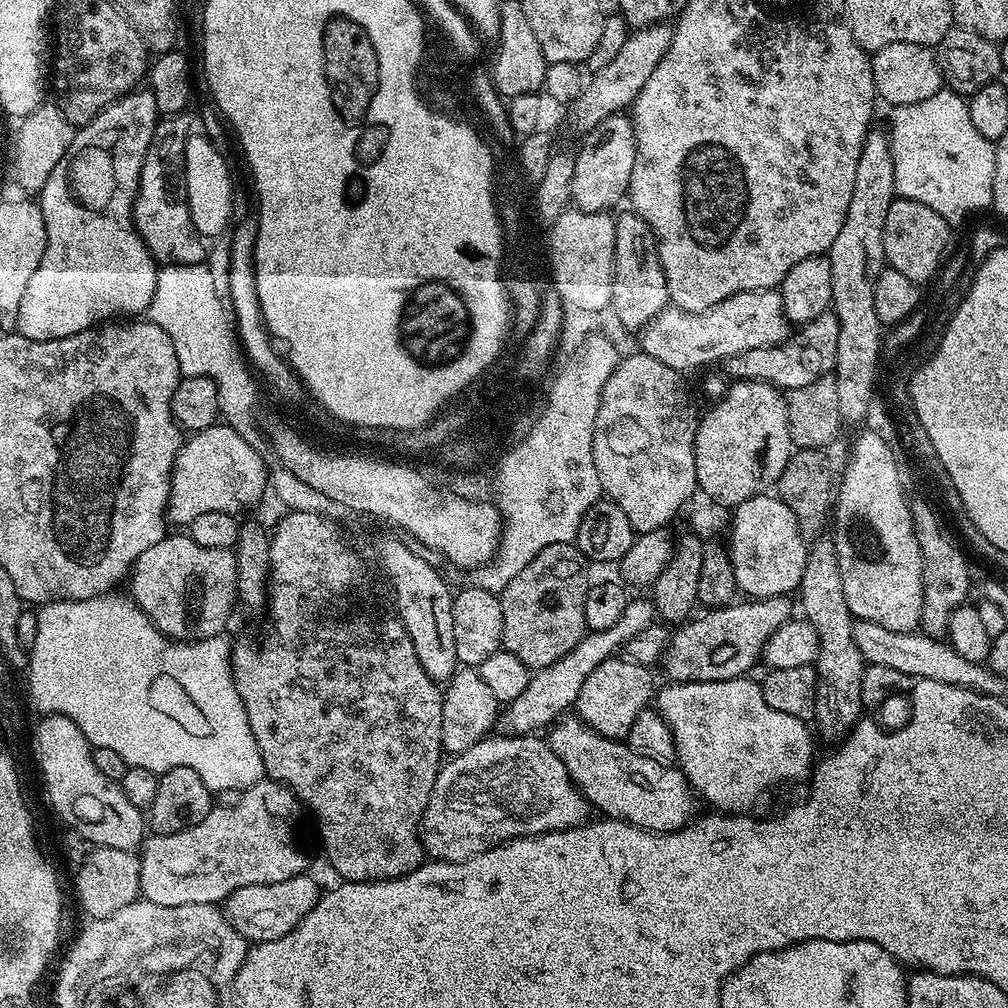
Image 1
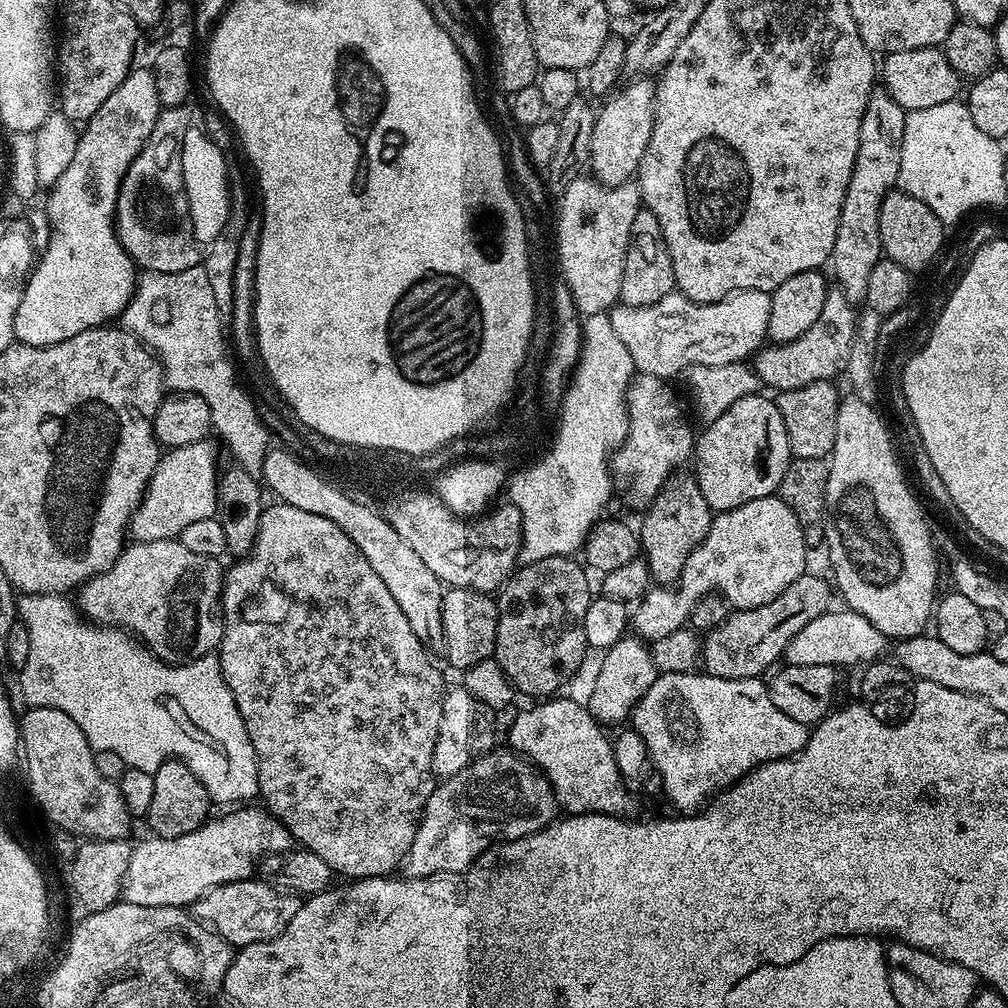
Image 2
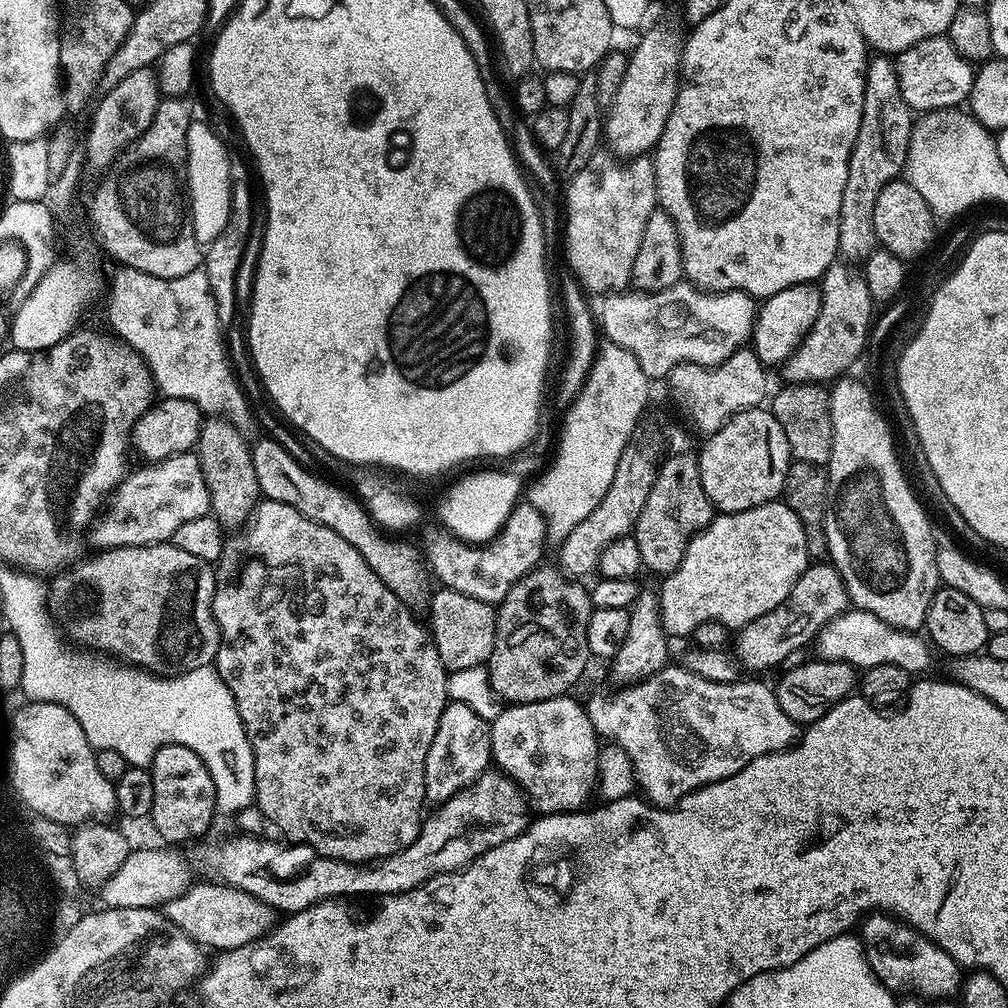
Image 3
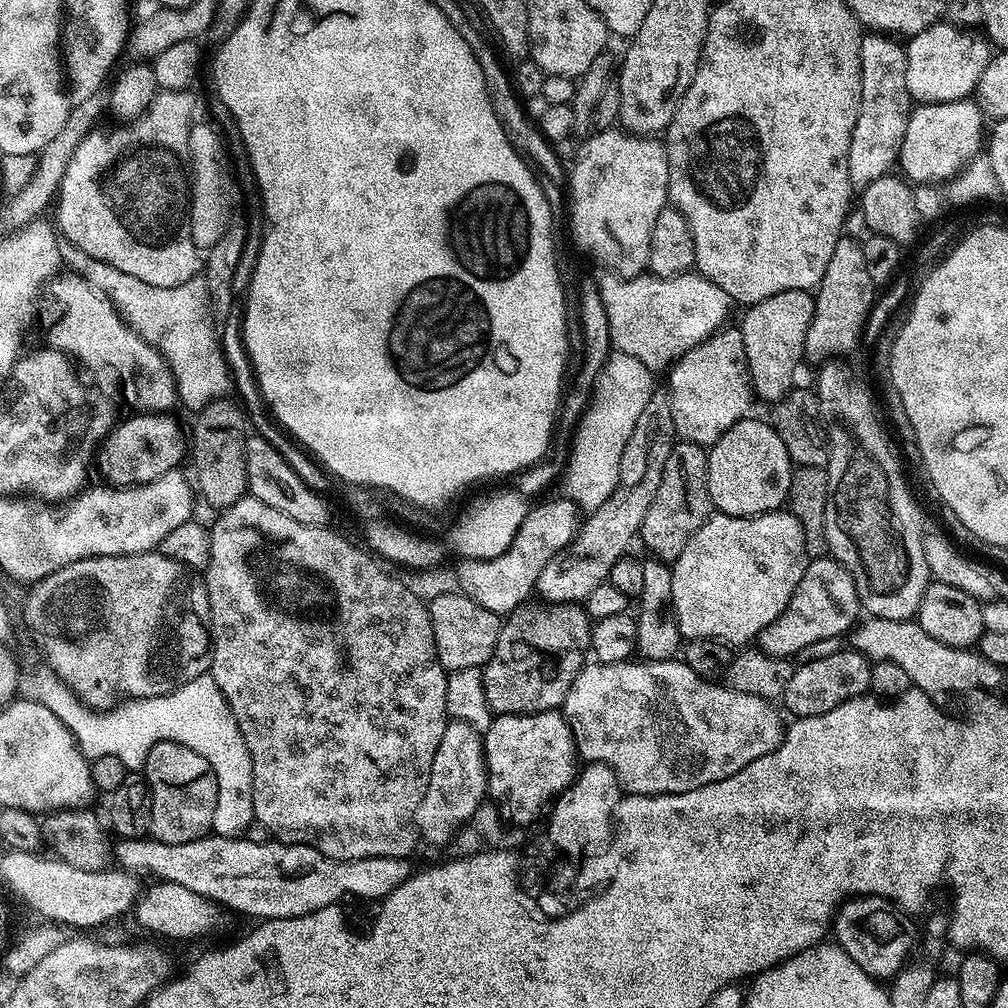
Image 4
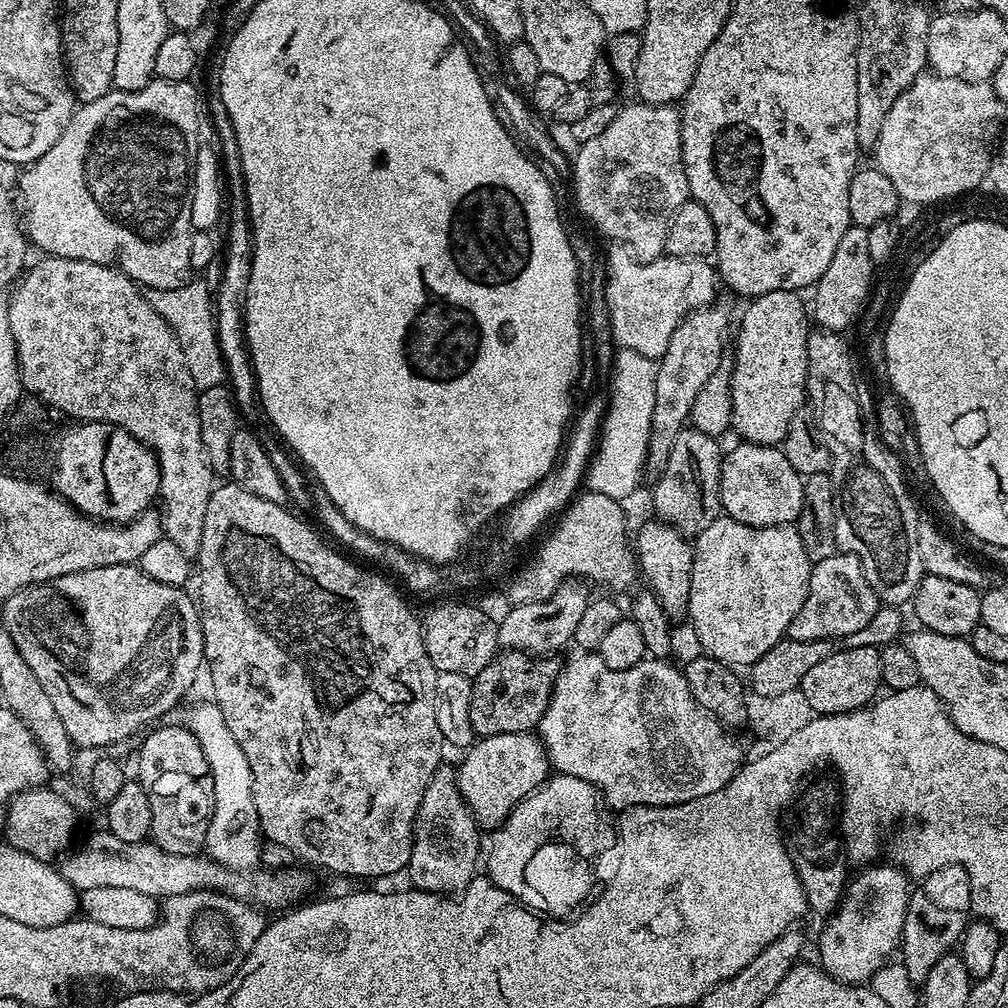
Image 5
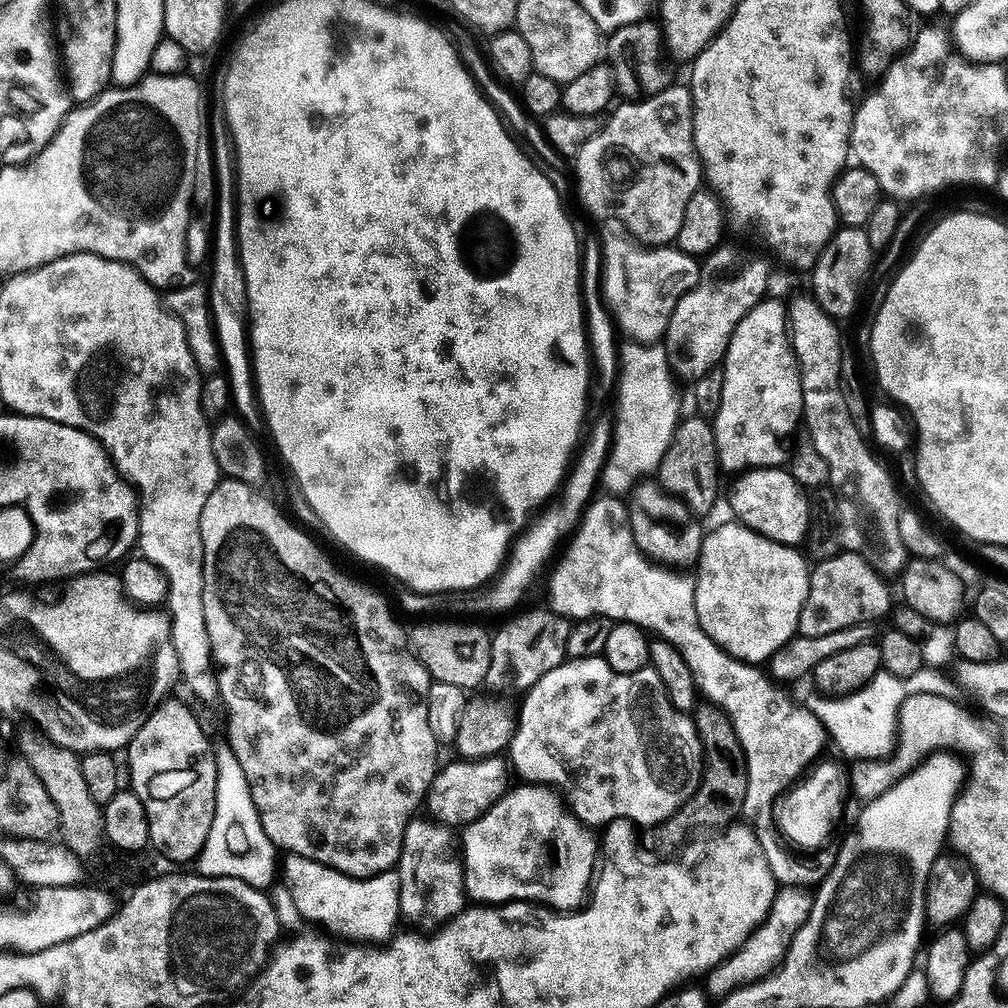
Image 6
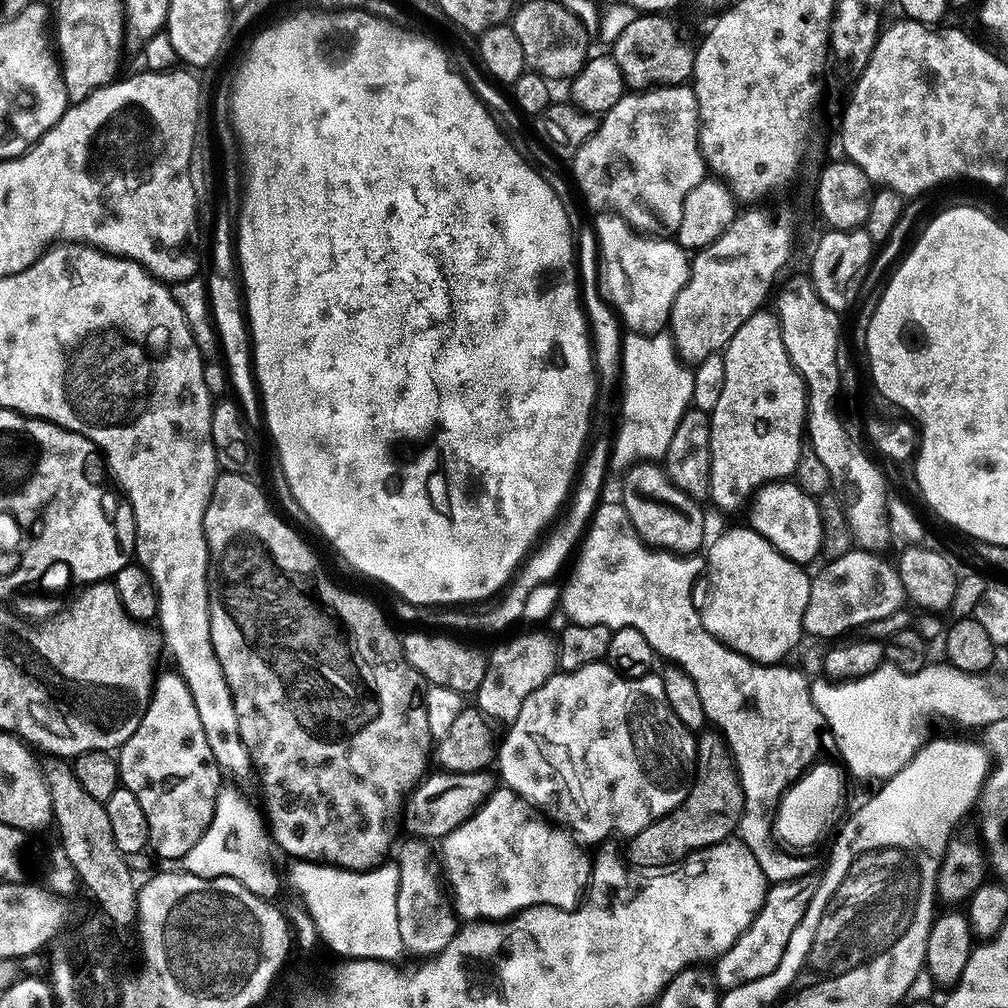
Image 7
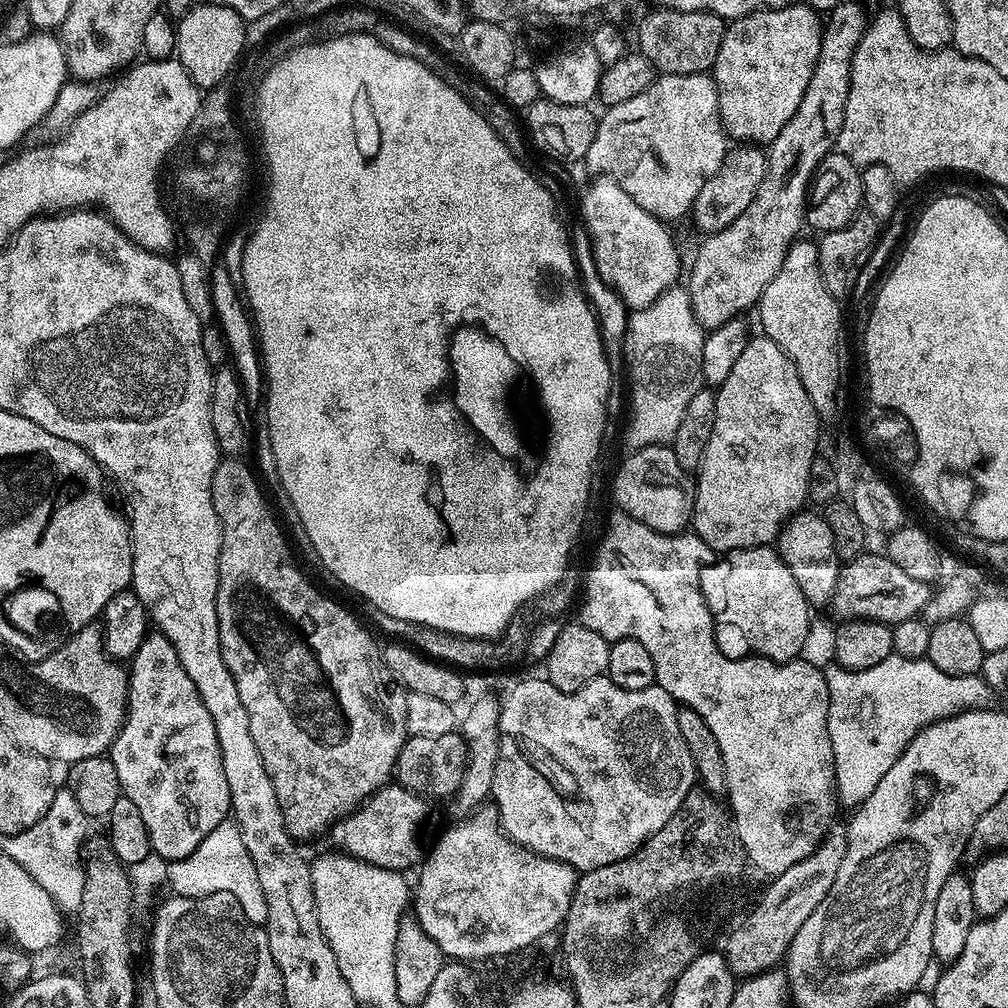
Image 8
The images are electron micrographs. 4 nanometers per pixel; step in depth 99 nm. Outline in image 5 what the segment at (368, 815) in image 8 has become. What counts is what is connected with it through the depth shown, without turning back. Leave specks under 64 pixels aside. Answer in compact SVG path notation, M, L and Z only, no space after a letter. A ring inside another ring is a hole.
M532 732L479 737L463 756L464 761L458 767L460 793L477 825L484 830L503 824L517 802L532 795L550 775L544 744Z

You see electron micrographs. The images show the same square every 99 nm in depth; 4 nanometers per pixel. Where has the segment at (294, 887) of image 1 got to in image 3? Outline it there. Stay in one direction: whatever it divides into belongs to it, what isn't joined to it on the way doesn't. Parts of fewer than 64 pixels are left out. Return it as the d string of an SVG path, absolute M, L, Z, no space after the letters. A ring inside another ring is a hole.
M219 882L200 883L204 884L193 883L162 908L164 919L185 932L197 946L216 948L215 950L246 946L246 942L254 942L276 927L278 913L270 905Z

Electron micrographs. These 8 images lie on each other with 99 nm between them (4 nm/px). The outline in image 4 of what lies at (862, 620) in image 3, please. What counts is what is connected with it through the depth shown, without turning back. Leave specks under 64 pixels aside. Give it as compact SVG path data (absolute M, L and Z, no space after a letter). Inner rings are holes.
M868 618L865 621L864 625L861 623L855 629L855 632L857 631L856 644L854 644L855 651L863 652L873 662L889 660L902 666L902 670L906 670L906 674L911 678L913 685L921 692L929 694L937 694L936 692L976 692L979 688L998 687L1006 676L1005 669L994 666L994 662L986 662L986 658L982 658L979 651L972 648L946 646L946 642L938 642L938 638L930 638L930 634L926 634L926 630L922 630L922 626L915 619L878 620Z

